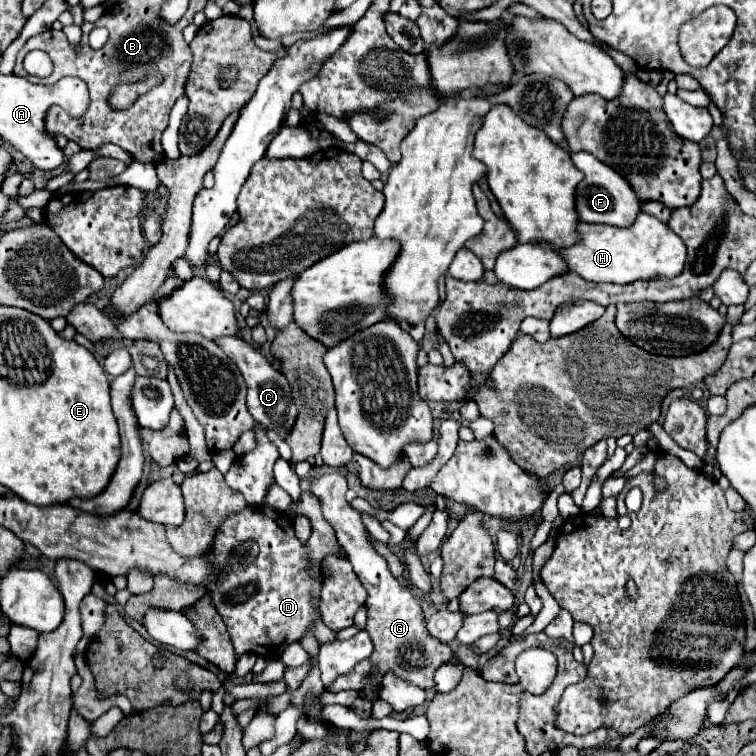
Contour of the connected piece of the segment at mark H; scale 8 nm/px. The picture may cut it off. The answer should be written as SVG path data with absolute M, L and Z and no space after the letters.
M640 213L632 227L618 229L610 225L578 225L580 241L572 247L560 249L568 267L594 283L616 283L626 285L634 281L650 279L674 279L682 273L686 261L684 241L662 221L648 213Z

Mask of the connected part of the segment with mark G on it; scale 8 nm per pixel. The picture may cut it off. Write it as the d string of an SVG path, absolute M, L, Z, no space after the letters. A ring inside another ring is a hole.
M340 473L322 475L314 481L310 481L310 487L308 487L308 491L318 499L324 519L334 527L338 543L348 553L348 559L350 559L360 583L364 585L364 589L368 593L368 599L366 599L366 603L368 603L366 631L368 631L368 635L374 643L374 651L368 659L360 661L346 675L340 675L326 689L332 691L332 693L338 693L338 691L344 691L344 689L362 689L366 679L380 685L386 673L394 673L396 677L400 677L408 683L414 683L420 689L430 689L430 687L434 687L436 669L452 657L452 649L430 637L420 603L410 593L410 589L406 589L398 583L398 579L390 573L386 559L380 557L372 549L370 541L364 537L366 527L360 519L360 513L356 509L352 509L352 505L344 499L346 489L348 489L346 479ZM374 669L378 669L378 671L374 673Z

